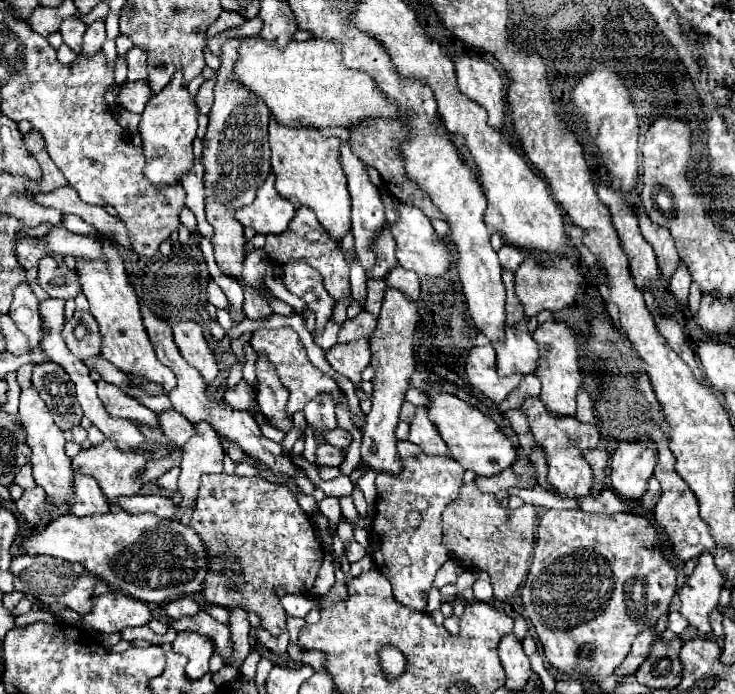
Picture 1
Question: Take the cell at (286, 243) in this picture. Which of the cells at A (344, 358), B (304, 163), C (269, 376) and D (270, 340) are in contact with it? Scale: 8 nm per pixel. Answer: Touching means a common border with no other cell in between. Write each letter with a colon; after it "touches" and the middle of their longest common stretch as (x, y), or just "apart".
A: apart
B: touches (319, 222)
C: apart
D: apart

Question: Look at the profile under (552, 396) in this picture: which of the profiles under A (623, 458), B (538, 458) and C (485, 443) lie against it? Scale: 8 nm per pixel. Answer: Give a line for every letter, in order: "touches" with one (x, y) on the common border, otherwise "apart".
A: apart
B: apart
C: apart

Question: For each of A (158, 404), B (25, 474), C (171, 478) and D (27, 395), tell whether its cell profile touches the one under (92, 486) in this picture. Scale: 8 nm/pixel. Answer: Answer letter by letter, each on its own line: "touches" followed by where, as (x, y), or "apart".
A: apart
B: apart
C: apart
D: touches (73, 494)

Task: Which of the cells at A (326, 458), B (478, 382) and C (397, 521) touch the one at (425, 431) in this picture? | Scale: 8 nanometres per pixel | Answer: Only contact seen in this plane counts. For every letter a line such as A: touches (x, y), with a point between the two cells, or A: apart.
A: apart
B: apart
C: touches (426, 451)

